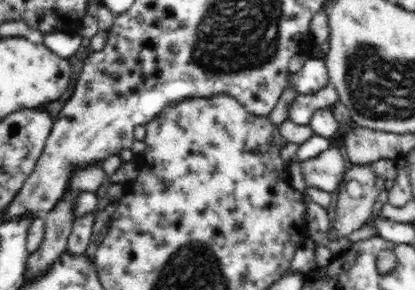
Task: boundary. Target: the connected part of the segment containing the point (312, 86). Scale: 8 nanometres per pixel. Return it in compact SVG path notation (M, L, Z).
M309 55L302 68L288 77L288 83L299 95L311 94L330 84L327 67L323 58Z

